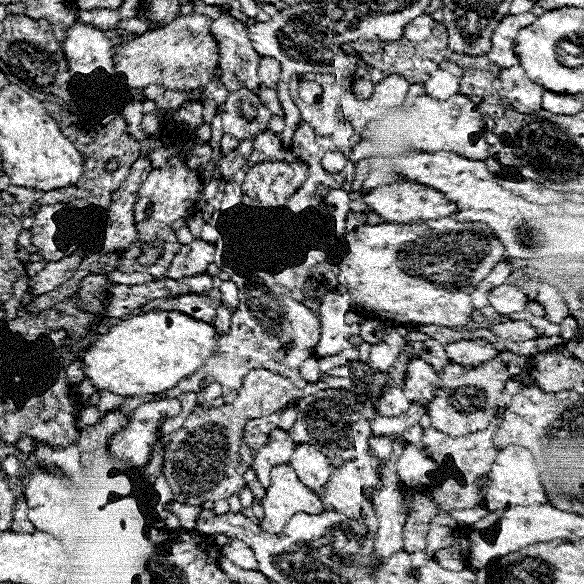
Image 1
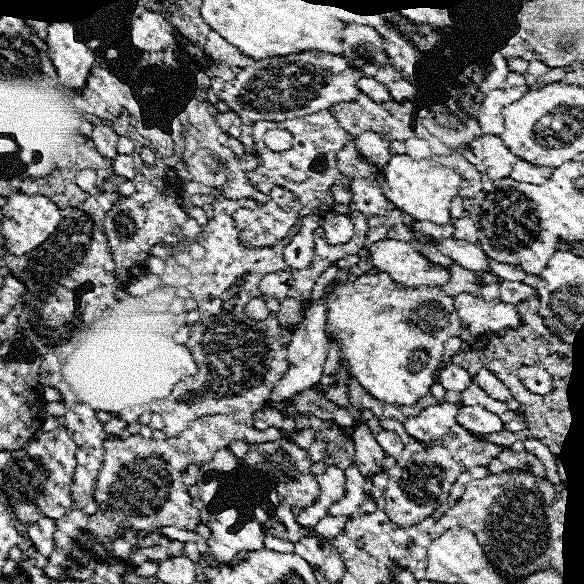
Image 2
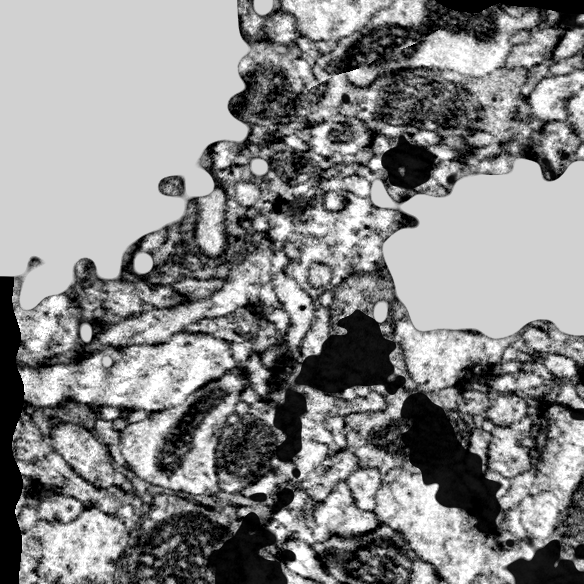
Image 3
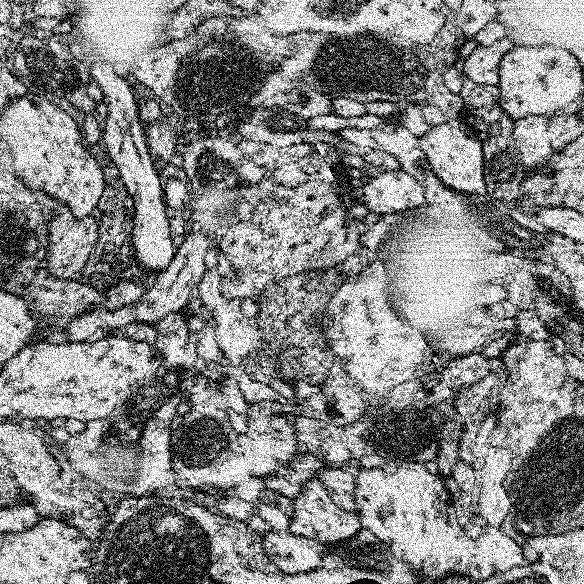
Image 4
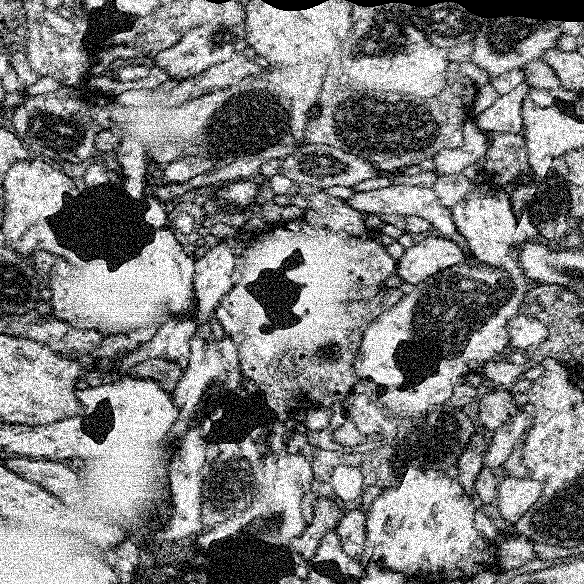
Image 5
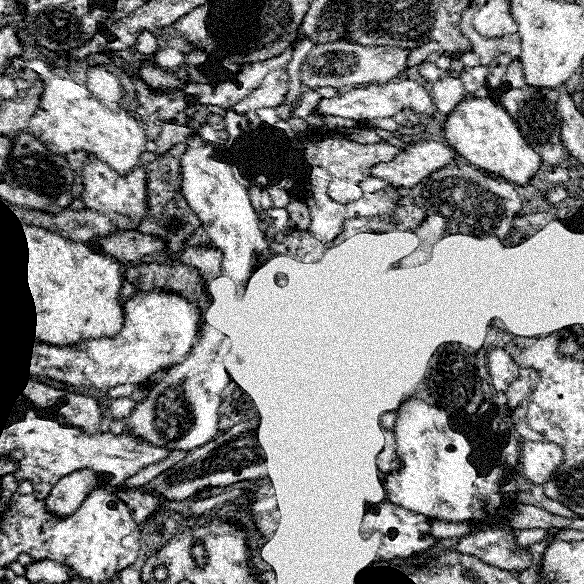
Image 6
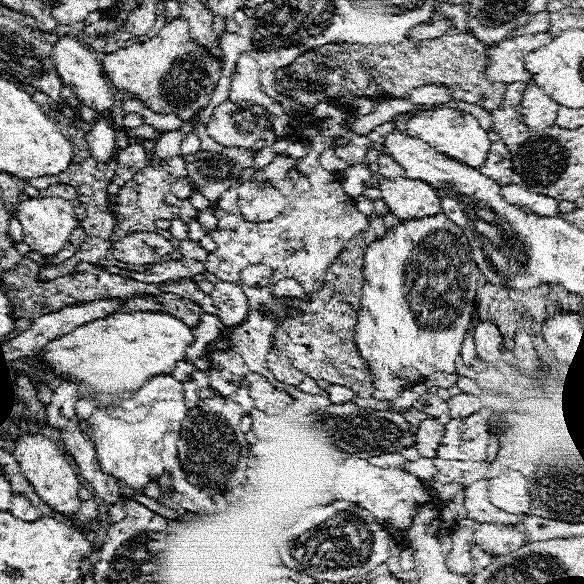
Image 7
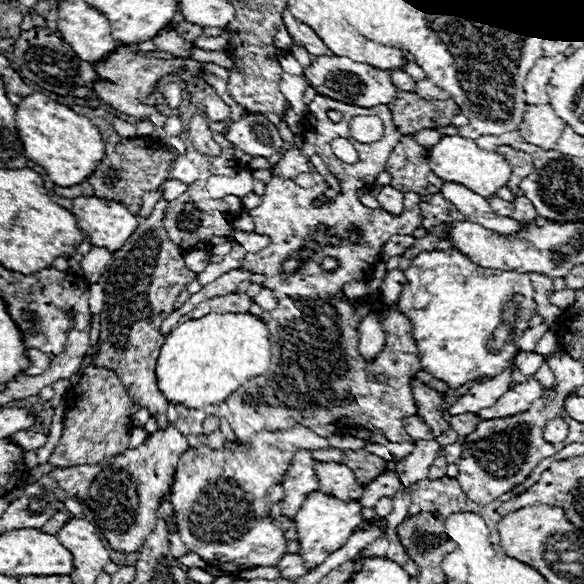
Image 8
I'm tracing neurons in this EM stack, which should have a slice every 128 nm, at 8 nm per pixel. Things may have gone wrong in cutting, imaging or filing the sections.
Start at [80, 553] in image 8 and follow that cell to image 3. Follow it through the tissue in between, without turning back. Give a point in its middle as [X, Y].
[78, 447]

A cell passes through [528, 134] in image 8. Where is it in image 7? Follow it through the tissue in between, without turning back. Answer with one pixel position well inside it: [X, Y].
[539, 112]

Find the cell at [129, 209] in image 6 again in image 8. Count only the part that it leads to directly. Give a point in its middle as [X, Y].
[107, 223]

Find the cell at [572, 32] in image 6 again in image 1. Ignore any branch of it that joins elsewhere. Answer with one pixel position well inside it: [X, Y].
[538, 51]

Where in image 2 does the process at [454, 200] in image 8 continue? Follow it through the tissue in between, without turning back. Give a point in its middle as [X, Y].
[467, 256]

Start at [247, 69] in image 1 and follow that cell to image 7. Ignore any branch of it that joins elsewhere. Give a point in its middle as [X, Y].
[202, 31]

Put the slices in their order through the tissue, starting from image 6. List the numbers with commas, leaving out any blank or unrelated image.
6, 5, 4, 3, 7, 1, 2, 8

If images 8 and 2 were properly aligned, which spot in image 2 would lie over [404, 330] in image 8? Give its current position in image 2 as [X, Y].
[343, 336]

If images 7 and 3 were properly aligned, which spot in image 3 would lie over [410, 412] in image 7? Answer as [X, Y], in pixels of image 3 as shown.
[453, 408]

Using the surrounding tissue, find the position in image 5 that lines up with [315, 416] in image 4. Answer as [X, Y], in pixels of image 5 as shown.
[335, 442]

